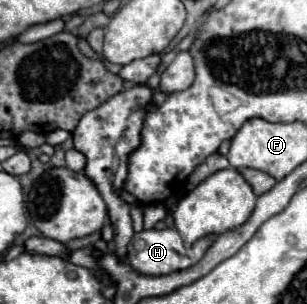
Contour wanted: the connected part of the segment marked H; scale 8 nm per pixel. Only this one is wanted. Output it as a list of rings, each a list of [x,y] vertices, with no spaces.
[[[147,229],[147,231],[133,235],[129,249],[127,249],[127,259],[129,259],[129,265],[141,275],[151,275],[151,277],[169,275],[173,271],[183,271],[183,269],[195,265],[197,261],[201,261],[201,257],[205,255],[205,249],[209,249],[213,239],[215,239],[213,235],[203,237],[187,249],[181,241],[181,235],[175,229],[161,229],[161,231],[159,229]]]

